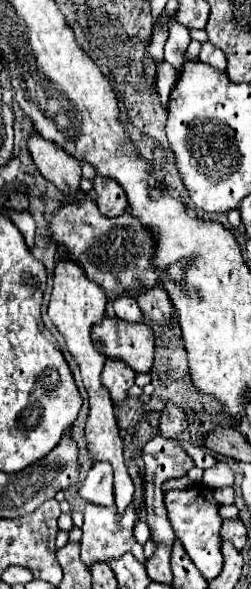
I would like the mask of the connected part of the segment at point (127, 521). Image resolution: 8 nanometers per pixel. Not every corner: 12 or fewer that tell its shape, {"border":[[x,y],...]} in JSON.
{"border":[[85,503],[81,559],[85,565],[131,551],[145,563],[133,537],[131,503],[123,517],[113,505]]}

